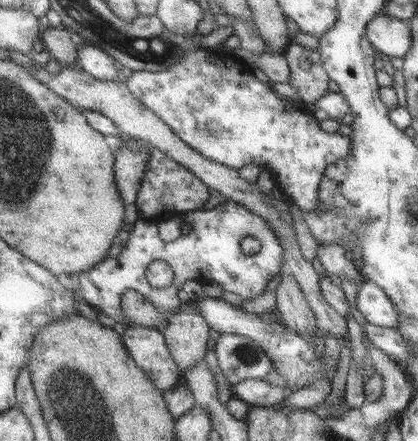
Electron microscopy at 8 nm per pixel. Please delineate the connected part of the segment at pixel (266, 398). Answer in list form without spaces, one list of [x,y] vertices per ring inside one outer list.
[[[251,379],[248,383],[233,385],[232,396],[254,407],[273,407],[280,405],[283,396],[287,395],[280,386],[271,385],[266,379]]]

